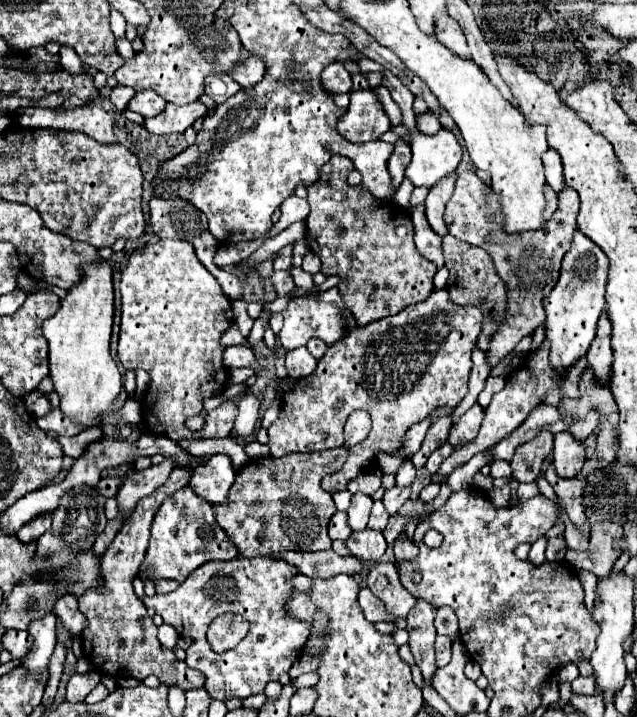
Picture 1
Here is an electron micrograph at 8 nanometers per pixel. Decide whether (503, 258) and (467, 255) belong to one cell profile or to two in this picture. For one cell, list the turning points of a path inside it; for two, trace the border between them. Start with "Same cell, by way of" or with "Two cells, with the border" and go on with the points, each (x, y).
Two cells, with the border (448, 233), (464, 242), (469, 242), (487, 250), (488, 254), (492, 257), (497, 273), (507, 284), (508, 313), (504, 323), (498, 328), (493, 337)

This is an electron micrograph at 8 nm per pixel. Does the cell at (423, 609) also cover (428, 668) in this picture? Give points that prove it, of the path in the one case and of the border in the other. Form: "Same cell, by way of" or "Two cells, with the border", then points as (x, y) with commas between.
Same cell, by way of (423, 638)

